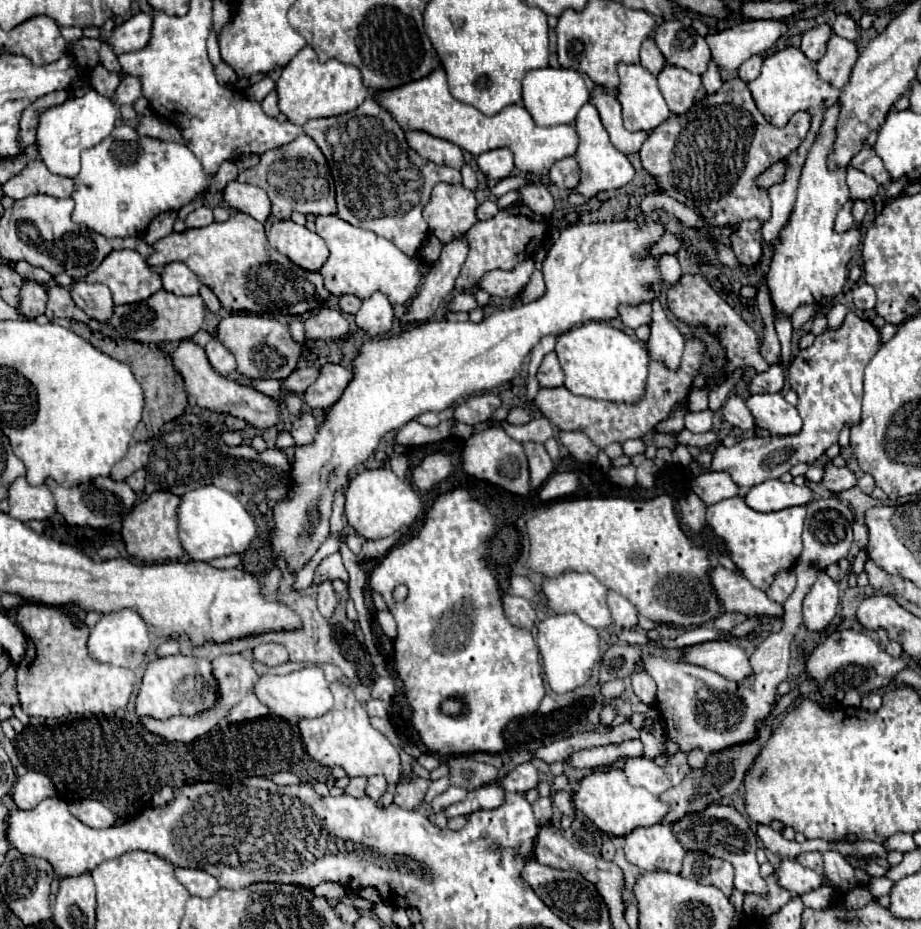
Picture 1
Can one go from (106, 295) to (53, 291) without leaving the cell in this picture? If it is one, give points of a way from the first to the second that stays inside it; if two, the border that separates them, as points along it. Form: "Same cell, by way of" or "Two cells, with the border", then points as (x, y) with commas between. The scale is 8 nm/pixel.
Two cells, with the border (70, 288), (72, 300), (74, 300), (74, 302), (78, 305), (78, 308), (81, 308), (84, 312), (86, 312), (86, 314), (91, 319)

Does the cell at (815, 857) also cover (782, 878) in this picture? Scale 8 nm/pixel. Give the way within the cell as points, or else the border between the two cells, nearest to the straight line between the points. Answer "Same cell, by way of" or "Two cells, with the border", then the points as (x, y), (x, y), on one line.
Two cells, with the border (796, 859), (796, 862), (799, 862), (800, 864), (802, 864), (802, 866), (806, 866), (806, 868), (811, 868), (820, 876), (823, 876)

